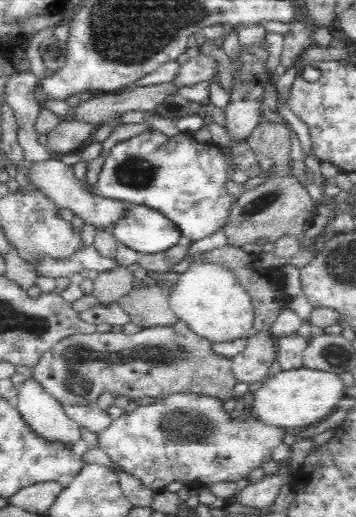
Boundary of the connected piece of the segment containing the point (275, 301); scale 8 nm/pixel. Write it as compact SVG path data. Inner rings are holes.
M225 244L221 247L208 251L200 251L190 255L190 263L192 262L212 262L214 264L222 264L226 266L234 276L238 283L246 290L250 296L251 304L255 313L253 331L270 330L272 324L276 321L281 307L287 303L288 295L285 292L284 274L277 269L264 267L257 255L246 253L241 247Z

